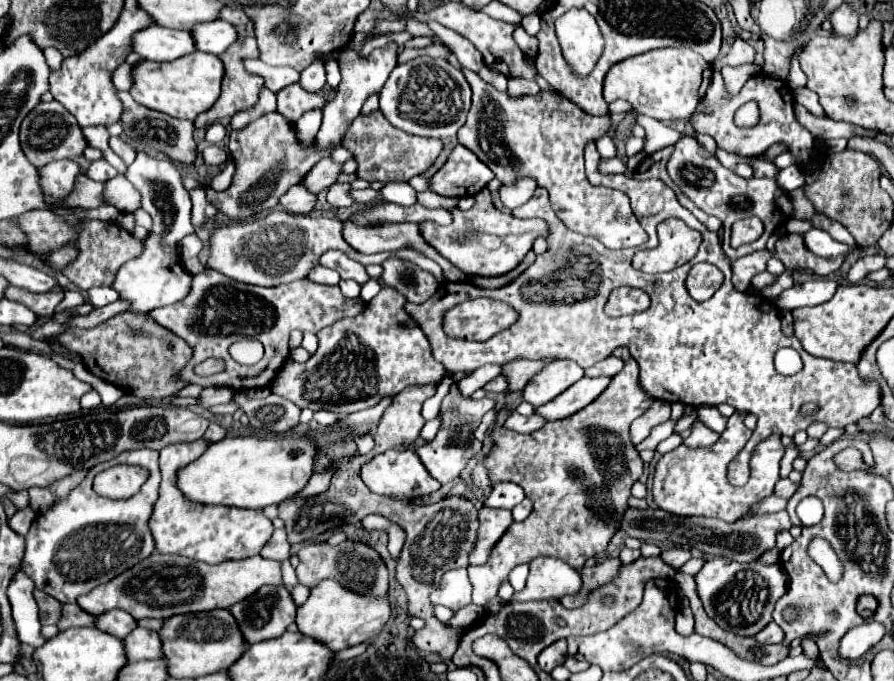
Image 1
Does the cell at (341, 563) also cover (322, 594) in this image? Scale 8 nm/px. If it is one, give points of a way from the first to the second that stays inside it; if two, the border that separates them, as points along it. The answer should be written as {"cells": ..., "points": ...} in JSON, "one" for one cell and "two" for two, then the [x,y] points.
{"cells":"two","points":[[311,589],[315,588],[322,580],[331,578],[336,579],[336,582],[348,587],[350,590],[359,591],[360,594],[384,595],[389,593]]}

